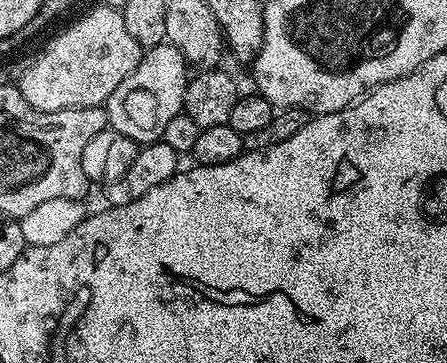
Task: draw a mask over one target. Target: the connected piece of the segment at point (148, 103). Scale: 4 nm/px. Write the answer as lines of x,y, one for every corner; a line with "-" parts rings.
170,44
152,46
105,103
108,127
140,144
160,141
173,116
183,113
183,97
189,81
189,63
181,51

